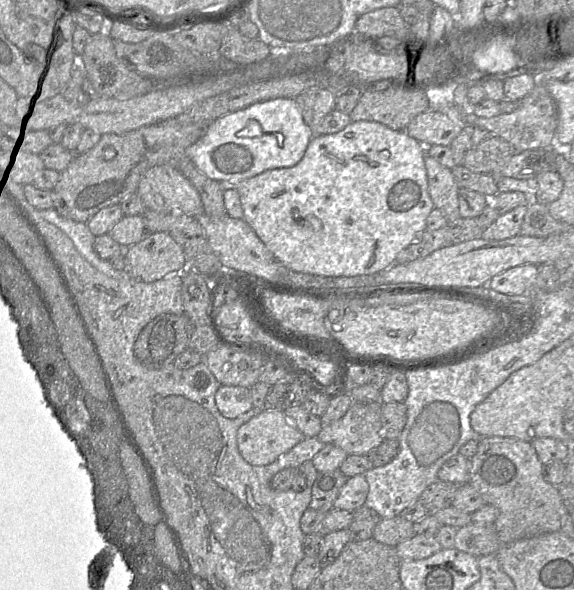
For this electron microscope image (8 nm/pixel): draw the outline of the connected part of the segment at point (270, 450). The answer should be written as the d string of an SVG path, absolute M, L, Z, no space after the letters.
M263 410L237 431L237 444L242 457L254 466L269 465L288 452L305 436L285 416L283 410Z

